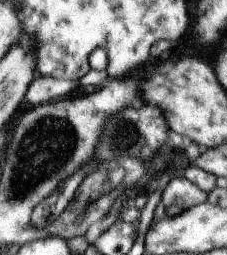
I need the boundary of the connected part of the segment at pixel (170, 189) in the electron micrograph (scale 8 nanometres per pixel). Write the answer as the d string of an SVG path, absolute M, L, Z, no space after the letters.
M173 177L166 184L161 193L160 202L165 206L183 206L189 209L191 206L203 203L207 200L207 194L202 192L194 183L188 182L186 178Z

